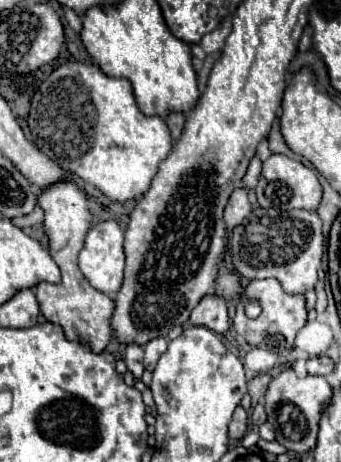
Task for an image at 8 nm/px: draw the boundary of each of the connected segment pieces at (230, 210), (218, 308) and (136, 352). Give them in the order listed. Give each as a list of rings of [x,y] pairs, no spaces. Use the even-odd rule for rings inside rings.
[[[237,188],[231,198],[229,198],[229,204],[225,208],[225,224],[227,228],[235,228],[243,222],[243,218],[251,212],[251,204],[249,204],[249,198],[247,198],[247,190],[243,188]]]
[[[207,294],[191,312],[191,324],[207,326],[217,334],[225,334],[229,330],[229,308],[225,300],[217,298],[215,294]]]
[[[127,344],[125,364],[135,374],[135,378],[141,378],[141,374],[143,374],[143,348],[139,344]]]

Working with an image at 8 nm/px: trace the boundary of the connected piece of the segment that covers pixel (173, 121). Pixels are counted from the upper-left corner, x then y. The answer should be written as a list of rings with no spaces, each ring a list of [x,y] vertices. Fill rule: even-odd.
[[[169,112],[165,116],[165,122],[167,126],[171,128],[171,134],[173,134],[173,140],[177,140],[183,132],[183,124],[185,124],[185,114],[183,112]]]

